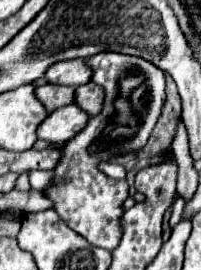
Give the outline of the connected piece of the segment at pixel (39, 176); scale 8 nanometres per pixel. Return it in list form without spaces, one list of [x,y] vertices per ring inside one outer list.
[[[32,170],[30,172],[30,184],[34,190],[48,190],[50,186],[54,186],[54,172]]]

